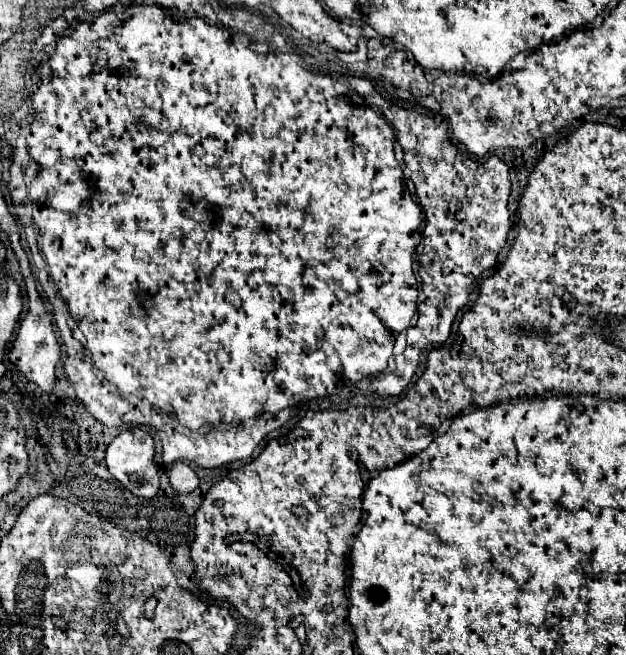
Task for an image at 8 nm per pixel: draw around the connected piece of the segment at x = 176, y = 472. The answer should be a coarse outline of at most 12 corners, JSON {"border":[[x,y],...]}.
{"border":[[174,463],[168,477],[178,493],[192,493],[200,483],[194,469]]}

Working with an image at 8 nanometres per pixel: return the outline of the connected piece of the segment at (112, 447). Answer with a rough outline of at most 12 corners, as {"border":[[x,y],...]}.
{"border":[[148,429],[120,433],[108,471],[134,495],[158,493]]}

